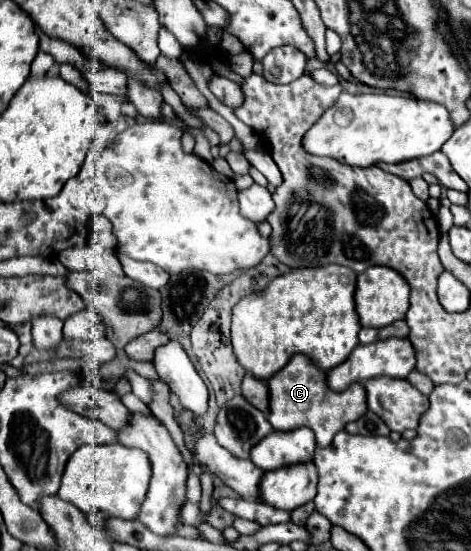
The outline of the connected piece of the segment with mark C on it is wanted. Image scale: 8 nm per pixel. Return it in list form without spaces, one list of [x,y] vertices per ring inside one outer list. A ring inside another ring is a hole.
[[[293,355],[289,363],[277,371],[269,381],[269,415],[267,421],[275,431],[293,431],[297,427],[309,427],[315,433],[319,447],[329,447],[333,435],[339,433],[349,421],[357,421],[367,411],[365,389],[353,383],[349,389],[335,393],[327,387],[325,373],[317,371],[305,355]]]

